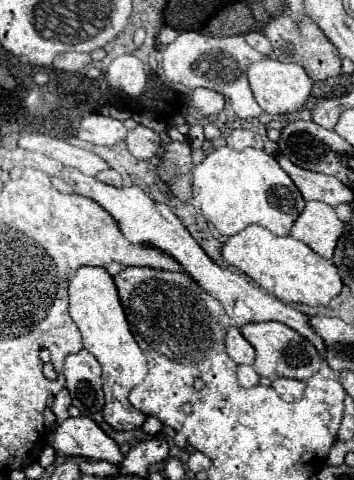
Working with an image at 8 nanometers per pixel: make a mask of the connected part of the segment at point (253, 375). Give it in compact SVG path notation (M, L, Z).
M239 366L237 368L237 380L241 386L251 388L259 384L259 374L253 370L253 366Z

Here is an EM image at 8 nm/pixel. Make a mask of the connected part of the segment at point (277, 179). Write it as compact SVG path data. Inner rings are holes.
M223 146L211 150L205 160L193 166L193 198L199 202L203 216L223 236L233 236L249 224L261 224L277 236L289 234L295 218L305 208L305 200L279 162L257 148L241 152Z

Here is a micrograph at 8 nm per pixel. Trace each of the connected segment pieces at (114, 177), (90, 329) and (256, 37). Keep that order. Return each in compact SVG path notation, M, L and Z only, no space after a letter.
M107 168L107 170L99 172L95 178L97 178L97 180L101 180L101 182L105 182L105 184L121 186L121 176L119 176L119 172L115 172L115 170L111 170L111 168Z
M81 266L69 282L69 314L83 334L83 348L89 350L101 364L105 405L103 418L117 430L141 427L146 416L133 408L128 400L133 386L143 382L147 374L147 360L135 342L127 318L123 314L115 280L101 266Z
M249 32L249 34L245 34L245 40L247 40L247 44L249 44L251 48L255 48L257 52L261 52L261 54L265 54L265 56L269 56L269 54L273 52L271 42L265 38L263 32Z

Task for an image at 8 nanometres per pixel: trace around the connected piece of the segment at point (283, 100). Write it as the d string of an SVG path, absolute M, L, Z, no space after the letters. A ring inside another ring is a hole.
M263 58L259 62L253 62L247 70L249 74L249 84L253 90L253 96L257 104L267 112L267 114L287 114L287 112L297 112L301 110L309 96L311 96L311 78L307 72L293 62L279 62L277 58Z

